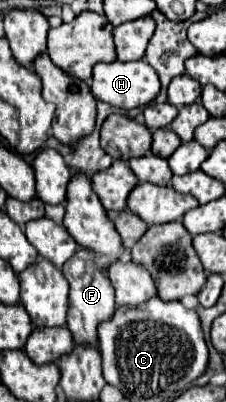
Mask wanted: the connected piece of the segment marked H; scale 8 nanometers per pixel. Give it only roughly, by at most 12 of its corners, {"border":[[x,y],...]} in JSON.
{"border":[[145,61],[93,67],[91,91],[121,107],[145,107],[159,77]]}

